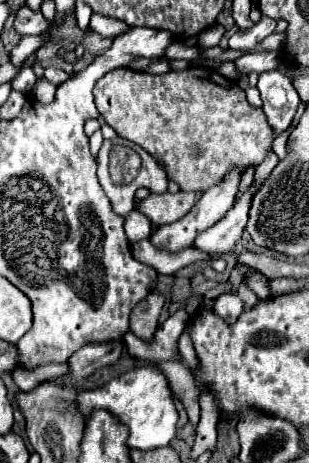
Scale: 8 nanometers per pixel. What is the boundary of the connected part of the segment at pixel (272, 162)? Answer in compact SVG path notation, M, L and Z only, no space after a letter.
M268 151L268 157L256 167L256 175L254 175L254 185L256 185L256 187L260 187L260 185L266 181L268 173L276 167L276 163L278 163L278 157L276 157L272 151Z

